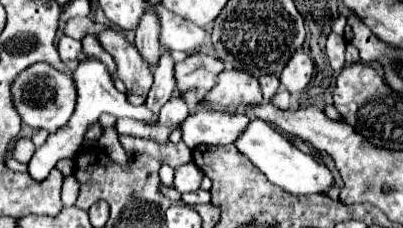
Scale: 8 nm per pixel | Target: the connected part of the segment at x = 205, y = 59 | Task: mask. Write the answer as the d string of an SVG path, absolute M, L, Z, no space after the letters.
M194 51L182 63L174 65L176 87L182 95L190 89L198 89L206 93L216 85L216 77L220 71L222 71L220 59Z

